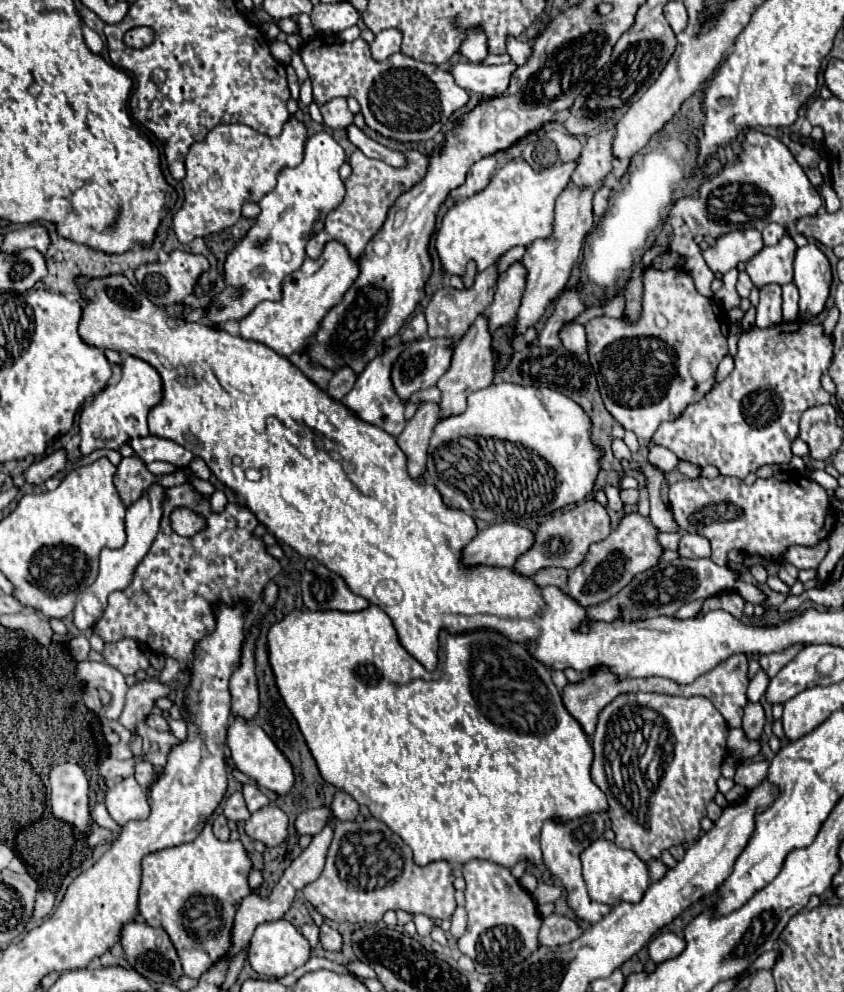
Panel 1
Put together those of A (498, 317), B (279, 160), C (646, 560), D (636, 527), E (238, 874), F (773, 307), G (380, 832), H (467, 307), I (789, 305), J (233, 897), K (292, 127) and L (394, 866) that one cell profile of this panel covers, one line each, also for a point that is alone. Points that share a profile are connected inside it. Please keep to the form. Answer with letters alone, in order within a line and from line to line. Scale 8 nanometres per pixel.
A
B K
C D
E J
F
G L
H
I

